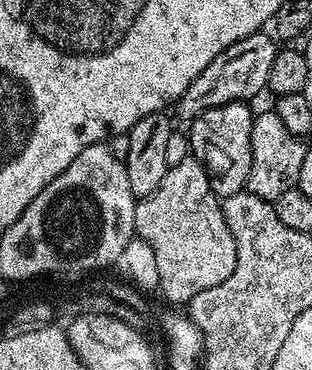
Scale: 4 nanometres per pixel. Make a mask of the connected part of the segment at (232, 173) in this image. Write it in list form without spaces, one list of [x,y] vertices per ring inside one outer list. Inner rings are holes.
[[[230,102],[217,108],[209,108],[196,118],[190,119],[190,149],[201,159],[211,175],[211,187],[220,196],[238,194],[247,185],[251,167],[251,133],[253,132],[253,110],[247,102]]]

